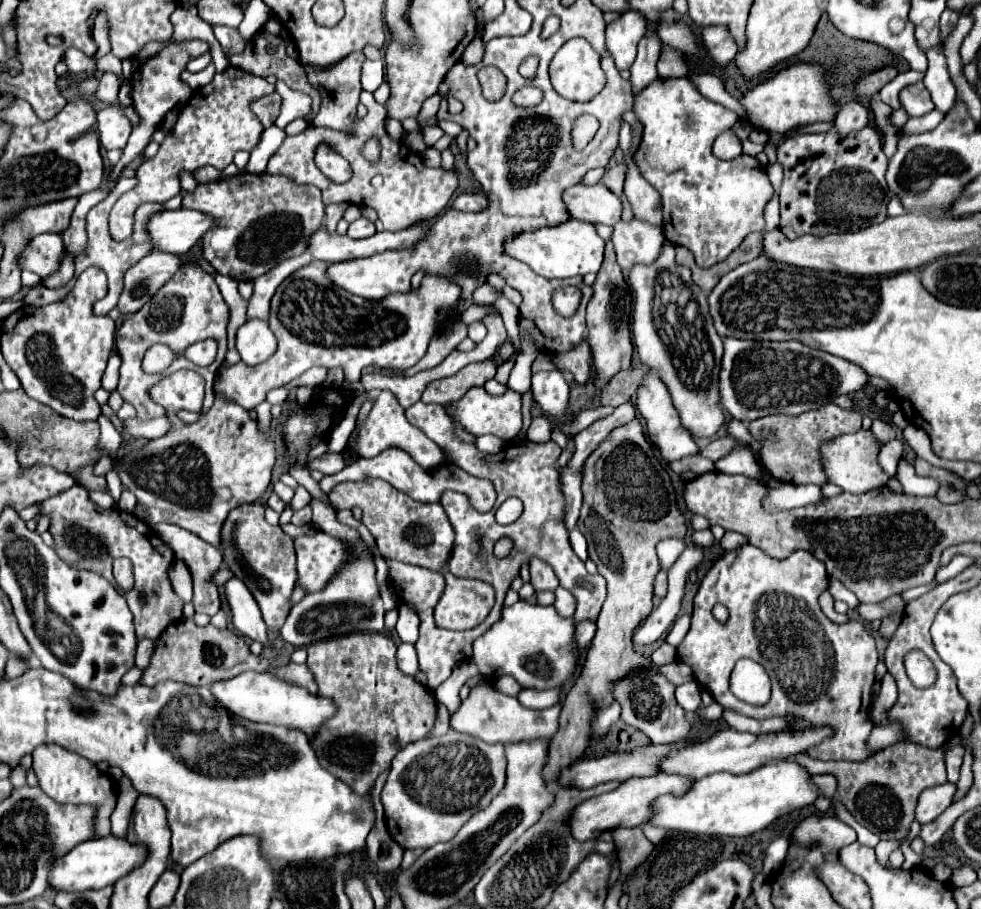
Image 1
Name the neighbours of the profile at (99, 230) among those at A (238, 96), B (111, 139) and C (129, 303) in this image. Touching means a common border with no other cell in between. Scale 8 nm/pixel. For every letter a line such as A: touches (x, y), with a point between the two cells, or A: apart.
A: touches (134, 214)
B: apart
C: touches (127, 270)

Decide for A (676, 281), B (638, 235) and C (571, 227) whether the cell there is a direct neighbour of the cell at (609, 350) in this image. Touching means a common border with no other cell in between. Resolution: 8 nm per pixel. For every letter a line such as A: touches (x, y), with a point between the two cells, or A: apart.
A: touches (632, 310)
B: touches (616, 258)
C: touches (603, 256)

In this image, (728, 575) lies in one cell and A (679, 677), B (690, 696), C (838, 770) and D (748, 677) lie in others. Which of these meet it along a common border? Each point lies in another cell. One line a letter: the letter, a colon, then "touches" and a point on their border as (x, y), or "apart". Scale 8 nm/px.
A: touches (688, 666)
B: touches (698, 683)
C: touches (838, 760)
D: touches (767, 675)

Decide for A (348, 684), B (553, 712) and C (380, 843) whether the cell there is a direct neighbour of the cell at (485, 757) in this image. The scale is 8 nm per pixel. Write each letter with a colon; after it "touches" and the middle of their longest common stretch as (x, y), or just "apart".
A: touches (404, 747)
B: touches (478, 737)
C: touches (384, 817)

